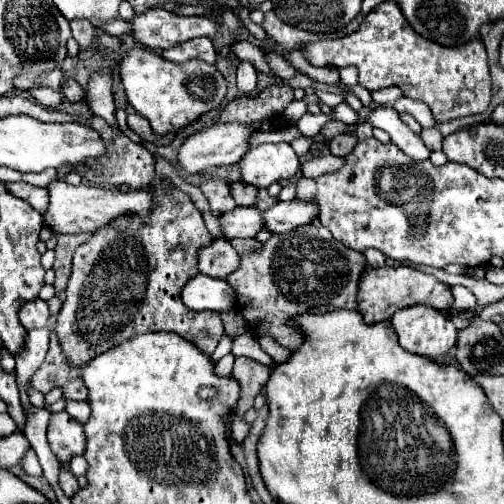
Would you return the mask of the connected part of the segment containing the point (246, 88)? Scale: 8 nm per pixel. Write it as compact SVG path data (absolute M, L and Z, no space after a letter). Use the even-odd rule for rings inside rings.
M241 62L237 67L237 88L241 92L253 92L257 85L257 71L251 62Z

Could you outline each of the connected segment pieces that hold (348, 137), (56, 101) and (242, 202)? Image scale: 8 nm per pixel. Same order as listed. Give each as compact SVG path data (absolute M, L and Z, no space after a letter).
M337 134L331 142L329 142L329 152L335 156L347 156L355 144L357 144L357 136L355 134Z
M33 88L31 90L31 96L39 104L43 104L47 108L57 108L63 102L63 96L59 92L55 92L55 90L49 90L49 88Z
M233 182L233 184L231 184L231 192L233 192L233 198L235 198L235 202L237 202L239 206L253 206L259 190L253 188L251 184Z

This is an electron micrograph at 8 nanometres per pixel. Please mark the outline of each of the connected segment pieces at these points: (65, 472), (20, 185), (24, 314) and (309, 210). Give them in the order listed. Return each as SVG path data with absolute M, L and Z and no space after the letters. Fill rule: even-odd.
M61 468L61 472L59 472L59 486L65 492L65 496L73 496L73 492L77 492L79 484L77 484L77 480L71 474L69 468Z
M13 182L7 186L9 186L9 192L13 192L17 198L29 202L39 214L45 214L47 206L49 206L49 190L47 188L31 186L27 182Z
M31 300L31 302L25 302L21 312L19 312L19 320L21 324L27 328L27 330L33 330L33 328L47 328L49 326L49 308L47 308L47 302L43 300Z
M297 200L279 202L277 206L265 210L265 228L271 232L291 232L299 226L311 224L317 218L317 202L315 200Z

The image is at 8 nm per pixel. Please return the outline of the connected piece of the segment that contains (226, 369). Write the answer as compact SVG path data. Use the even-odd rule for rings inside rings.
M233 354L223 356L223 358L217 362L217 366L215 366L217 374L219 374L219 376L229 376L229 374L231 374L231 368L233 368L233 360L235 360Z

